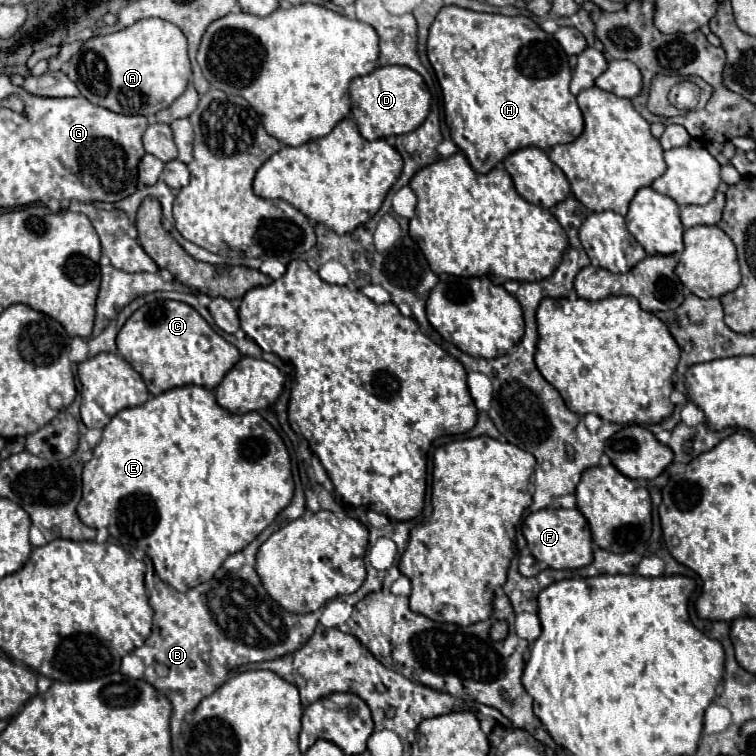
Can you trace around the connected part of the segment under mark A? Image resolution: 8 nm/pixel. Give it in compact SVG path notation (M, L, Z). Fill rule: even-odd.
M141 19L119 33L85 41L81 51L71 57L67 65L67 75L79 87L81 95L93 105L123 115L155 115L157 111L167 109L177 97L181 97L189 83L191 61L187 55L187 39L183 31L173 23L167 23L163 19Z

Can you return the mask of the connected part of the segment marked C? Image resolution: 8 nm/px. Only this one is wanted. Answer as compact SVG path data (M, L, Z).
M155 301L139 307L117 335L121 357L143 377L153 395L181 385L215 389L225 373L241 359L235 345L217 335L209 323L187 303Z

